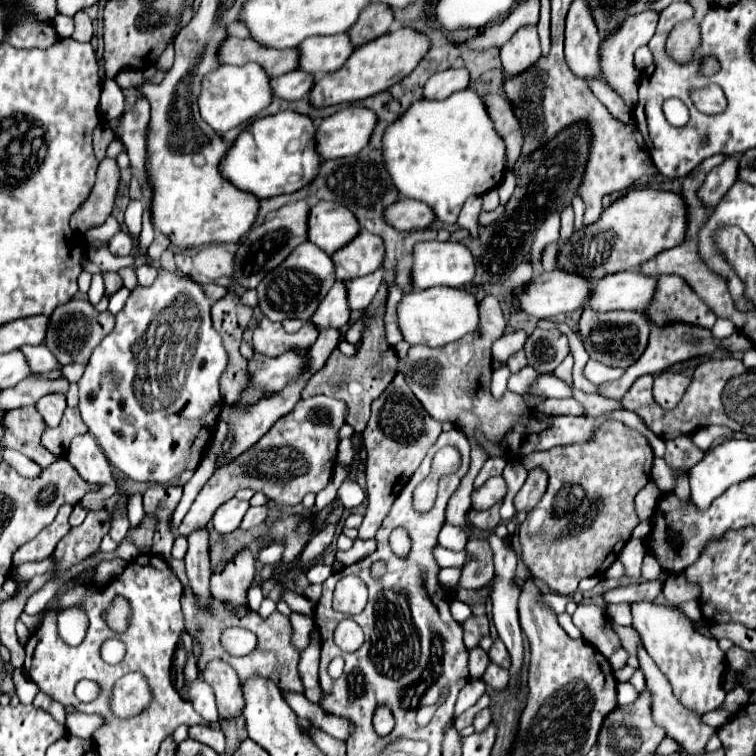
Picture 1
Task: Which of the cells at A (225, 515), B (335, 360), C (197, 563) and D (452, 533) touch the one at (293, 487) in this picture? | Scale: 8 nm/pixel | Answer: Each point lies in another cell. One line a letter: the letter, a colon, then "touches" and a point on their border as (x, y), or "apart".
A: touches (221, 504)
B: touches (333, 398)
C: touches (195, 529)
D: apart

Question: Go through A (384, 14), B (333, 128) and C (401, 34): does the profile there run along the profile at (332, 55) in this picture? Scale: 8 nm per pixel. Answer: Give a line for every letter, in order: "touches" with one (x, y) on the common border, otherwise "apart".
A: touches (350, 40)
B: apart
C: touches (338, 68)

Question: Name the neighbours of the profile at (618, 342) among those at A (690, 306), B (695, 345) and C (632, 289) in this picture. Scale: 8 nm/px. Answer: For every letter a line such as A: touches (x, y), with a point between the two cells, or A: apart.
A: touches (647, 316)
B: touches (645, 347)
C: touches (613, 310)

